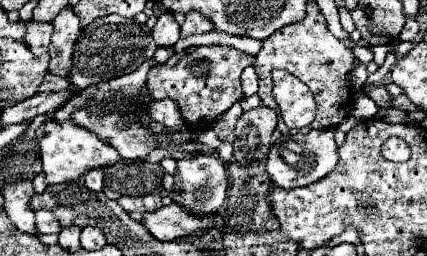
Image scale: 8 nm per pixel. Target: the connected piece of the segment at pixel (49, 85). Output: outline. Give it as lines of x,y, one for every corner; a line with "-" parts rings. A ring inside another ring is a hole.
47,73
41,87
39,87
39,93
43,93
43,91
59,91
59,89
65,89
69,85
71,85
71,81
67,77
57,77
53,73

